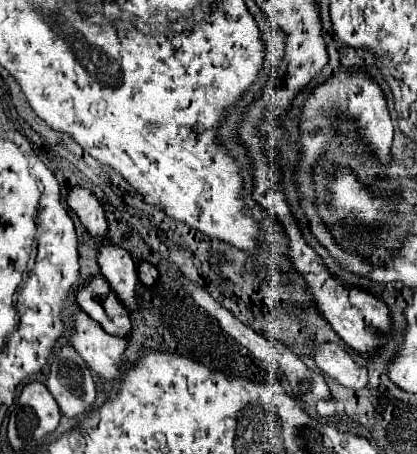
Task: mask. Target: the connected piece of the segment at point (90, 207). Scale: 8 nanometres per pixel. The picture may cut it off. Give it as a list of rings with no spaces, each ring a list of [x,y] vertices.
[[[84,187],[72,189],[66,195],[66,203],[80,217],[80,221],[92,233],[94,239],[108,237],[108,223],[104,219],[104,209],[92,191],[88,191]]]

